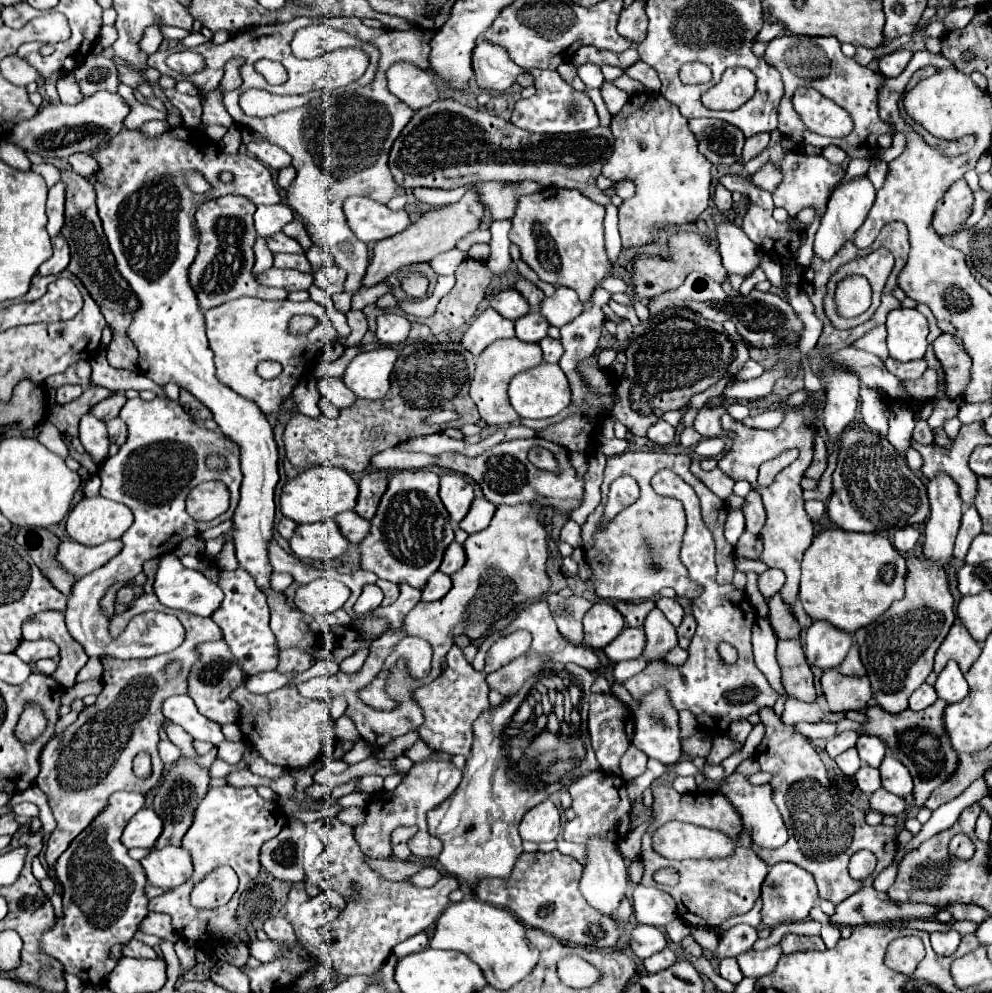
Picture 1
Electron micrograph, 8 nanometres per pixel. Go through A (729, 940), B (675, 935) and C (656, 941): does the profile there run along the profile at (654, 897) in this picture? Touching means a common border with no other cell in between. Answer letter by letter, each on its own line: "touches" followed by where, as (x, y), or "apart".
A: apart
B: touches (669, 923)
C: touches (651, 925)

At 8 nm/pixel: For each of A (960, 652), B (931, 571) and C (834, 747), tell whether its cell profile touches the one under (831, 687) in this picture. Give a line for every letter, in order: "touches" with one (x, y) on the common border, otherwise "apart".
A: apart
B: touches (870, 685)
C: apart

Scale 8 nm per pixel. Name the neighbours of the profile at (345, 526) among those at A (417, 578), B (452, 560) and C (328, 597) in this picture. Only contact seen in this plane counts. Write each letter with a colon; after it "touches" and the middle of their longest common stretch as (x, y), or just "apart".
A: touches (366, 533)
B: apart
C: apart

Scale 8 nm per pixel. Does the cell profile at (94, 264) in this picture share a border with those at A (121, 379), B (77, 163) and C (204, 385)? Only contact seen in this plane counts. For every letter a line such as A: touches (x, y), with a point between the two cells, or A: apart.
A: touches (115, 366)
B: touches (74, 169)
C: touches (117, 271)

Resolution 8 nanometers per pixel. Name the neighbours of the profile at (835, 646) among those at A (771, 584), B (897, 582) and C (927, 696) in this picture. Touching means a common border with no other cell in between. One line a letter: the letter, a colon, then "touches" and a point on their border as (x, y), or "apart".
A: apart
B: touches (834, 625)
C: apart

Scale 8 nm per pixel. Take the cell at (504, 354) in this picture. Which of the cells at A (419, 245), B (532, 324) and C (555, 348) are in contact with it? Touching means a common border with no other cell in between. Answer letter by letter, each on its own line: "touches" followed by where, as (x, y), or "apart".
A: apart
B: touches (525, 341)
C: touches (541, 350)

